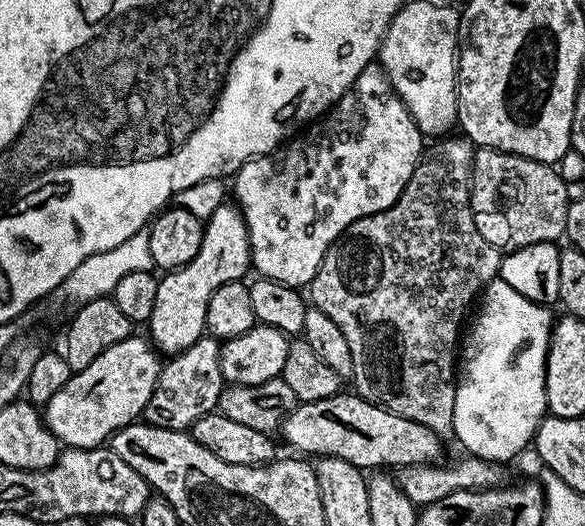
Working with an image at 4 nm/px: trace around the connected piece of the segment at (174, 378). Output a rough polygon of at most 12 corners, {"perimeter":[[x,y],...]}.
{"perimeter":[[219,338],[163,364],[145,420],[189,430],[222,399]]}

